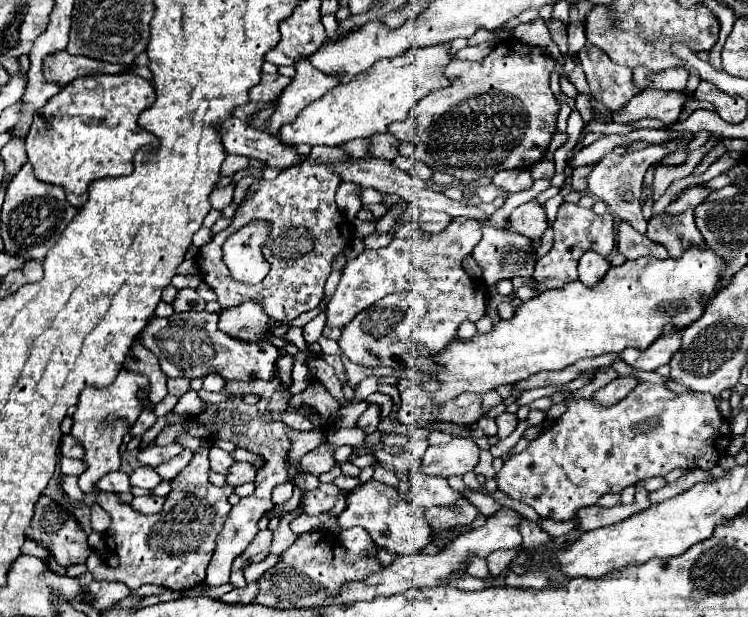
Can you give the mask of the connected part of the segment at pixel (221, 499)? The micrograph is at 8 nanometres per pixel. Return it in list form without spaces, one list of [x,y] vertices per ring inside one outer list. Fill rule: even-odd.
[[[207,449],[199,451],[193,455],[191,463],[175,477],[171,479],[171,491],[165,499],[165,505],[159,513],[155,515],[141,515],[137,511],[133,511],[129,505],[121,503],[117,499],[115,493],[105,493],[105,491],[99,491],[97,493],[97,503],[111,515],[113,523],[111,527],[107,529],[107,533],[103,535],[105,537],[105,543],[119,555],[119,565],[117,567],[109,567],[101,555],[97,555],[97,551],[93,551],[87,559],[87,569],[93,573],[93,577],[97,581],[125,581],[127,587],[131,589],[137,589],[145,583],[153,583],[153,585],[163,585],[171,591],[187,591],[187,589],[193,589],[197,585],[203,583],[205,579],[205,571],[207,571],[207,565],[211,561],[211,555],[215,551],[215,541],[219,537],[219,531],[223,529],[225,525],[225,519],[231,511],[231,505],[227,501],[227,493],[223,487],[215,487],[211,481],[209,481],[209,457],[207,457]]]

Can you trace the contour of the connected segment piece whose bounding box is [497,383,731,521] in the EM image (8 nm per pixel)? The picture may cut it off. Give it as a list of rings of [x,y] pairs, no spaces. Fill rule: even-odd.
[[[639,383],[639,387],[635,387],[635,391],[631,391],[625,399],[617,401],[615,405],[611,407],[605,407],[605,405],[599,405],[593,397],[587,397],[587,399],[573,399],[573,393],[571,391],[563,391],[565,393],[565,403],[567,403],[567,411],[555,419],[539,437],[535,437],[529,447],[525,451],[521,451],[519,455],[513,455],[509,461],[503,463],[503,469],[497,473],[497,483],[499,483],[499,489],[503,493],[507,493],[509,497],[517,499],[517,501],[523,501],[527,505],[531,505],[541,517],[547,517],[547,519],[553,519],[553,521],[569,521],[575,517],[575,513],[583,507],[589,507],[589,505],[595,505],[599,501],[599,497],[603,497],[605,493],[621,493],[625,487],[629,485],[635,485],[639,479],[645,479],[645,477],[653,477],[653,475],[667,475],[669,471],[673,471],[675,467],[681,467],[681,469],[711,469],[713,465],[717,465],[717,461],[727,453],[727,445],[729,445],[729,439],[731,439],[731,429],[729,429],[729,421],[725,417],[721,417],[717,405],[715,405],[715,399],[713,395],[707,395],[707,393],[673,393],[667,385],[653,385],[653,383]]]

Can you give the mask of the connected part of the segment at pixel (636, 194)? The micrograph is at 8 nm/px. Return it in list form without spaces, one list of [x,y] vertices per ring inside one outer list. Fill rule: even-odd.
[[[647,147],[643,151],[633,151],[624,155],[607,153],[603,159],[599,159],[593,165],[593,171],[587,175],[587,191],[599,199],[603,199],[609,207],[609,211],[619,217],[629,221],[637,231],[647,231],[647,221],[641,211],[641,183],[647,167],[651,163],[657,163],[665,157],[665,147]]]

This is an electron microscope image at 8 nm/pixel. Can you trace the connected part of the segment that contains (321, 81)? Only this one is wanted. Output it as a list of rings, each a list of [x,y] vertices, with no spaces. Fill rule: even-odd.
[[[297,59],[295,69],[297,69],[297,75],[283,89],[277,111],[273,113],[273,119],[269,125],[269,131],[273,135],[277,135],[281,125],[291,123],[299,115],[299,111],[303,111],[303,107],[307,107],[315,99],[321,99],[329,89],[335,87],[335,83],[339,83],[339,79],[331,75],[323,75],[321,71],[311,67],[307,59]]]

